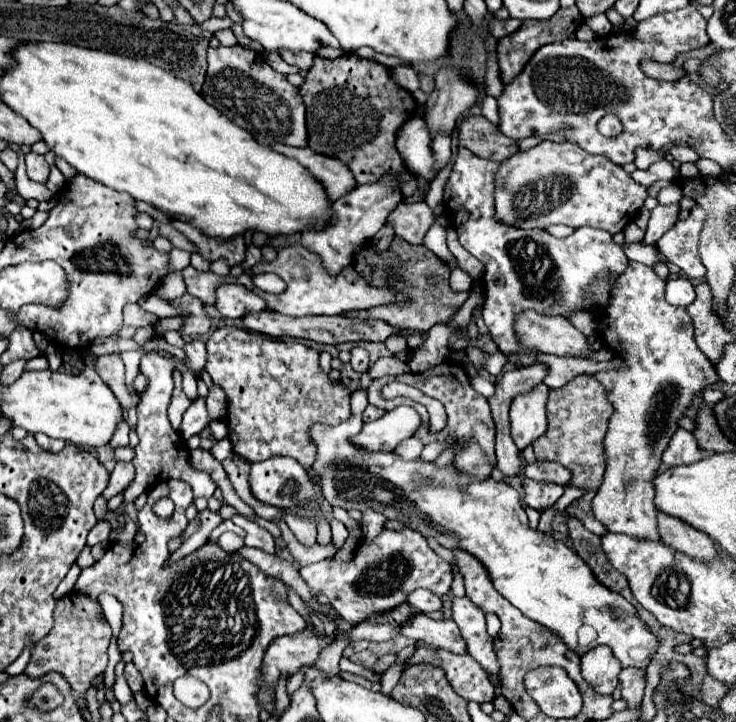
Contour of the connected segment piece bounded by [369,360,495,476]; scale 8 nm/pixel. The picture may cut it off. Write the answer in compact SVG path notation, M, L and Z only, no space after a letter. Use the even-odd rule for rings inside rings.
M445 360L421 374L401 374L401 376L383 376L371 382L369 386L369 404L377 406L377 408L385 408L383 406L383 398L381 398L381 388L393 380L411 384L415 388L419 388L423 394L439 400L445 410L447 410L447 426L441 432L429 432L427 428L421 428L417 432L417 438L423 444L429 444L431 440L445 440L445 438L457 438L457 442L465 442L465 450L461 450L453 464L457 464L457 468L461 468L463 472L473 472L475 476L489 476L491 468L495 464L495 424L491 420L491 412L489 412L489 404L487 398L481 396L469 382L469 376L465 374L465 370L451 360Z

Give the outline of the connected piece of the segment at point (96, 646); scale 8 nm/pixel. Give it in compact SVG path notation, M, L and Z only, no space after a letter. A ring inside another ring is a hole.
M71 592L65 598L57 600L53 628L41 642L35 644L31 662L25 668L25 672L33 678L43 676L51 670L61 672L73 688L73 698L75 700L79 700L79 696L85 698L85 690L91 686L91 678L103 674L107 668L109 642L111 642L111 628L103 620L101 606L81 594Z

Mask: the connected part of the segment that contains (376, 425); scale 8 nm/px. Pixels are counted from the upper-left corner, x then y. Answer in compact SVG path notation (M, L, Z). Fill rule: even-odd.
M397 406L379 420L367 422L353 442L369 450L395 450L403 440L413 438L421 424L421 416L415 408Z

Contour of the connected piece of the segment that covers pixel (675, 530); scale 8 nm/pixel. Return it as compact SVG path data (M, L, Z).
M659 512L657 520L663 542L673 550L705 564L717 558L713 540L709 540L703 532L697 532L695 528L689 528L689 524L681 524L681 520L673 520L673 516L665 516L663 512Z

